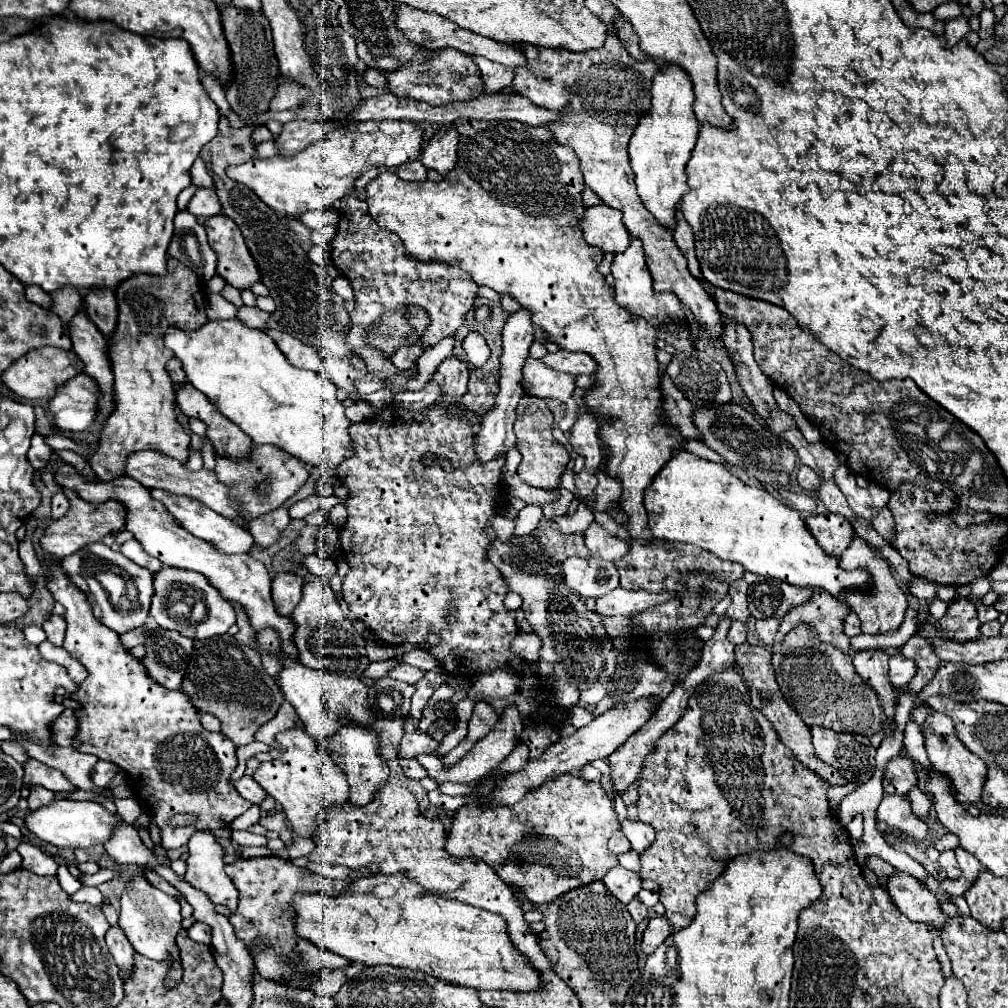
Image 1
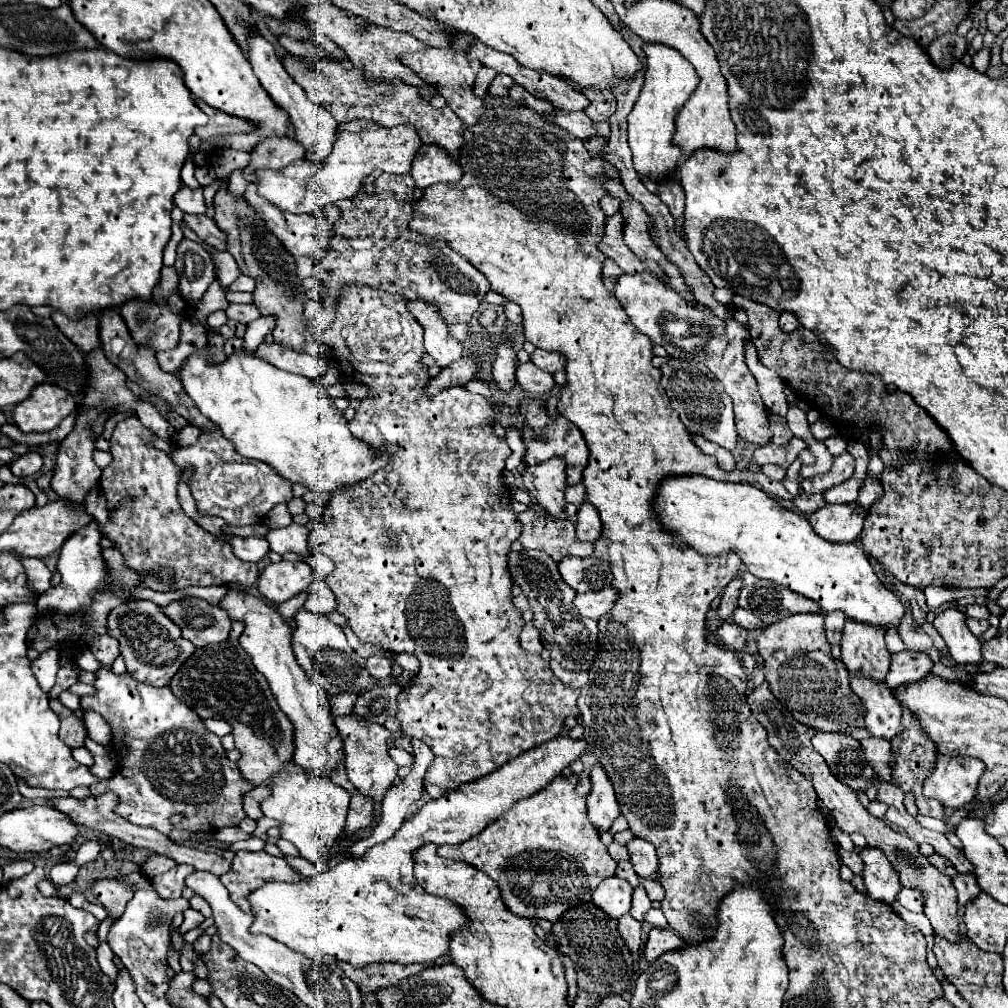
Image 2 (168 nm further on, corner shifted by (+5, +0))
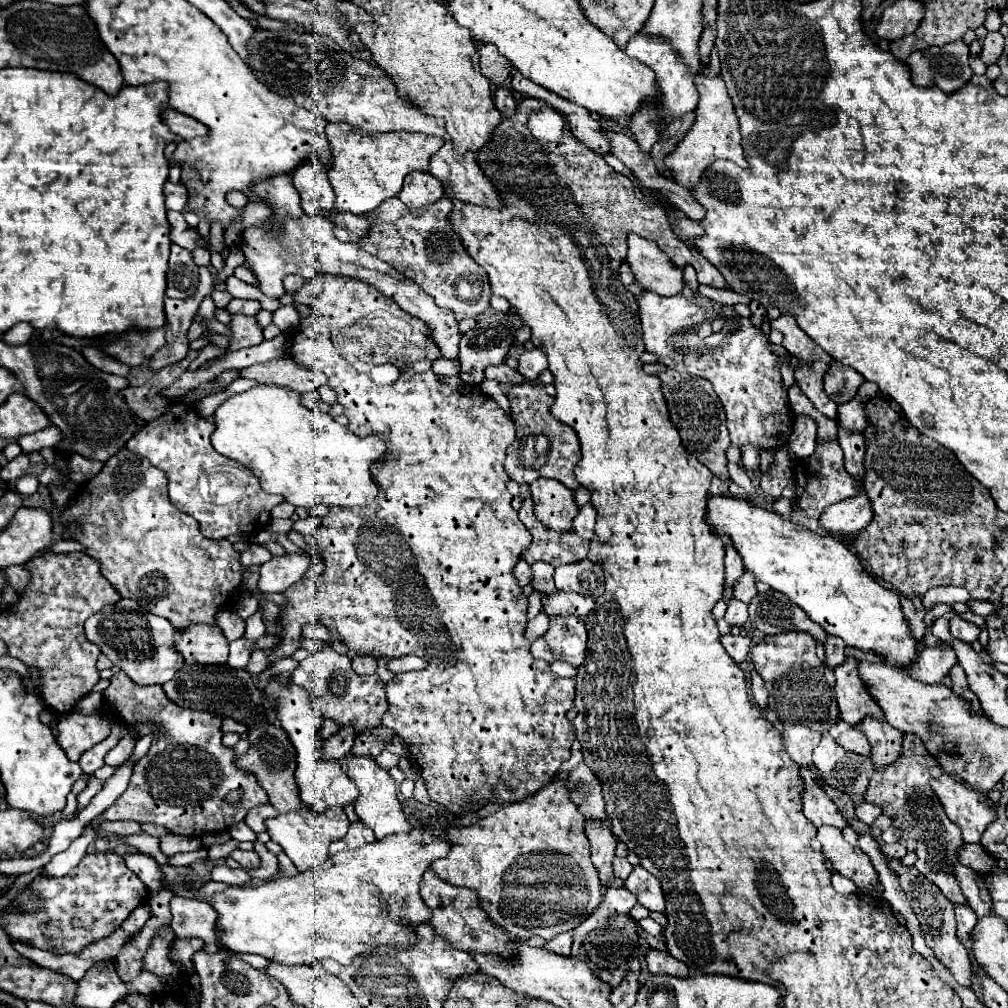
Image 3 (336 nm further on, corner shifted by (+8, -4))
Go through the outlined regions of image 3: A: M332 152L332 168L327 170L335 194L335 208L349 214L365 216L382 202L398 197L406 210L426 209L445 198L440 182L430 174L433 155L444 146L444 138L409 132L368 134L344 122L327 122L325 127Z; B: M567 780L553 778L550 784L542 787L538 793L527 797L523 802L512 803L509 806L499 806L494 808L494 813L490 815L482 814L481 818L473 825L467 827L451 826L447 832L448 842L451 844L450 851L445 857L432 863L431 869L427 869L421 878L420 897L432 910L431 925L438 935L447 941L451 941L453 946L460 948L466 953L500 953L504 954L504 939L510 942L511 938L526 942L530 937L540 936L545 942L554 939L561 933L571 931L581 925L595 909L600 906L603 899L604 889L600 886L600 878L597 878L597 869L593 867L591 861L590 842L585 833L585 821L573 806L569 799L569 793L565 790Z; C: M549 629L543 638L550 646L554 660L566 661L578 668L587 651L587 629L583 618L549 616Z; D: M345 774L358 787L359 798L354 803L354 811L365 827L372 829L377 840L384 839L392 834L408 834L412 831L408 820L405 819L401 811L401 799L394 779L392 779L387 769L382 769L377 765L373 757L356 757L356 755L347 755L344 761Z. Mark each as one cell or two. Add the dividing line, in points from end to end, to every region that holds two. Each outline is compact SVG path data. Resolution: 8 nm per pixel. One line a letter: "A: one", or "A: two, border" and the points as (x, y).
A: two, border (428, 172), (414, 170), (409, 173), (403, 179), (397, 196)
B: two, border (430, 870), (439, 878), (452, 885), (471, 889), (475, 893), (477, 905), (511, 937)
C: one
D: one

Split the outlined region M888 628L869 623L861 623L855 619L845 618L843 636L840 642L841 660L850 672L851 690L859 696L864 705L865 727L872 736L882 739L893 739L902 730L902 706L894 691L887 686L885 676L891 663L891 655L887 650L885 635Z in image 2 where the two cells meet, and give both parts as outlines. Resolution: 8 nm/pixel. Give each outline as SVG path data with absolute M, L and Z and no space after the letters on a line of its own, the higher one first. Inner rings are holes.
M845 618L840 650L848 672L860 672L871 679L885 679L892 655L886 647L887 630Z
M860 672L849 676L851 690L864 705L865 727L872 736L893 739L902 730L902 706L885 680L871 679Z

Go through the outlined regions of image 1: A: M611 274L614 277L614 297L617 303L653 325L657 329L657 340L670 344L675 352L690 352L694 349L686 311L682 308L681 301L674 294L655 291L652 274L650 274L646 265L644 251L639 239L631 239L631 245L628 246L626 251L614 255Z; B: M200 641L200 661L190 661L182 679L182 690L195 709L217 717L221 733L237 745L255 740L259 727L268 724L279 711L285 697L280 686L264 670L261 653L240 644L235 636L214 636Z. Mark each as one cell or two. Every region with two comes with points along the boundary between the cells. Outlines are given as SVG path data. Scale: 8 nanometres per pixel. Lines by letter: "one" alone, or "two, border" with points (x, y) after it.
A: one
B: one

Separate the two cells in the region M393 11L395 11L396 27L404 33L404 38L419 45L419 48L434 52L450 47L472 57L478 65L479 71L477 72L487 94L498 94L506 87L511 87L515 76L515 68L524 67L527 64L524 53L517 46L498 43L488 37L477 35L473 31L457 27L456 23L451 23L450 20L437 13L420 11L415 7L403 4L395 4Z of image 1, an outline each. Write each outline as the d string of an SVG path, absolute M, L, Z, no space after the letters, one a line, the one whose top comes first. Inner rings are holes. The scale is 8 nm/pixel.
M395 4L393 11L395 11L396 27L404 33L404 38L419 45L419 48L434 52L450 47L452 49L458 49L460 53L465 53L472 58L474 56L484 57L489 61L504 65L513 70L517 67L524 67L527 64L524 53L522 53L522 50L518 49L517 46L498 43L488 37L477 35L477 33L473 33L473 31L467 31L466 29L462 29L462 27L457 27L456 23L451 23L450 20L437 13L420 11L415 7L409 7L403 4Z
M474 56L473 61L478 65L477 72L487 94L498 94L506 87L512 86L515 70L480 56Z

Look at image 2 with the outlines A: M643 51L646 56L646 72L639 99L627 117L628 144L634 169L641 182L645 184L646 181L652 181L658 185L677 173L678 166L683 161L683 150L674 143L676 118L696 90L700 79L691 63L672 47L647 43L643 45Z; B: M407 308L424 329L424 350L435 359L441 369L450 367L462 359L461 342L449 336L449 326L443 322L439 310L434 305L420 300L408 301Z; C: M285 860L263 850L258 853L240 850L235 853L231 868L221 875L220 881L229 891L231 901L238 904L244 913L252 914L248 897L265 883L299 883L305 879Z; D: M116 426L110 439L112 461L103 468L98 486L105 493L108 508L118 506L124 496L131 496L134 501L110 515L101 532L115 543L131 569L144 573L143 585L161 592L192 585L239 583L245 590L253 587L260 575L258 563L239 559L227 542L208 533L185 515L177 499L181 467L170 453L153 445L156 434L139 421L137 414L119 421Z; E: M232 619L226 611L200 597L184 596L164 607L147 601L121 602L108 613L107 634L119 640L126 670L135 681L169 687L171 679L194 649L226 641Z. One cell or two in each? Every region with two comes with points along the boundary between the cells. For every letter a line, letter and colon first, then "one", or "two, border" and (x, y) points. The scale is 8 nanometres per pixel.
A: one
B: one
C: one
D: one
E: two, border (161, 607), (162, 612), (179, 628), (181, 635), (195, 648)

